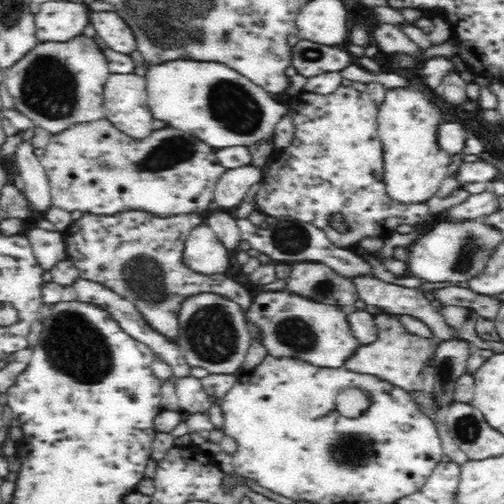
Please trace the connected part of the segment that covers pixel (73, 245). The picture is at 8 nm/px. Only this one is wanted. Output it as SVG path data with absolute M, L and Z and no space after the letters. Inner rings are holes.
M129 210L107 217L83 214L77 221L73 222L70 229L64 232L67 258L74 263L80 277L103 284L122 299L132 303L158 335L165 338L169 344L176 345L180 340L178 315L182 304L189 298L204 293L226 296L239 304L246 316L255 302L255 298L246 284L240 284L225 276L224 273L205 275L192 270L187 265L184 251L187 249L188 237L191 230L201 224L202 216L200 213L158 215L141 210Z

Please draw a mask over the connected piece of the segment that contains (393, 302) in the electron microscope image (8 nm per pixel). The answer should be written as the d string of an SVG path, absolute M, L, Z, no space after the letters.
M358 277L353 281L364 304L376 306L380 312L387 315L419 318L443 341L457 337L456 332L444 323L438 308L430 305L430 301L424 297L421 288L406 288L370 277Z

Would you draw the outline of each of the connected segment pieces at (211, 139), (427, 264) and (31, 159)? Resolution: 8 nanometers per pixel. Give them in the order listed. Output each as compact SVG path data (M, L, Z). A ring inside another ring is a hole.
M172 60L162 65L147 65L147 69L144 78L149 110L154 119L165 122L167 127L185 132L215 150L235 146L249 148L262 143L273 144L274 128L286 114L286 106L276 102L272 94L242 74L216 62L194 62L194 60Z
M444 221L435 222L433 228L425 232L408 246L408 275L424 278L428 282L463 282L476 276L486 260L486 253L500 240L498 231L490 231L486 225L478 221L470 221L463 225L448 225Z
M24 140L16 148L16 164L22 181L26 185L23 195L27 198L32 209L44 211L53 206L49 194L49 181L45 166L40 162L39 156L34 154L36 146L30 140Z

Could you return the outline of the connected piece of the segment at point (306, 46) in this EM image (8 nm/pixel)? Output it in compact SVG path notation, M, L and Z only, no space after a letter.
M301 39L294 48L294 66L300 75L316 76L322 72L342 72L354 64L354 56L342 48Z

